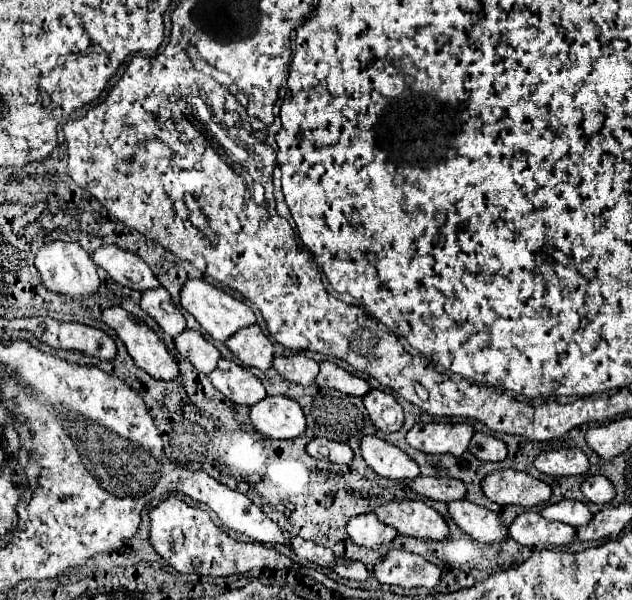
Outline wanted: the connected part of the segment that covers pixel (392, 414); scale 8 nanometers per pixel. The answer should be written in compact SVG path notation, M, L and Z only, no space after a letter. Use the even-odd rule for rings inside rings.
M369 390L363 396L371 422L381 432L397 432L403 426L403 408L393 394L383 390Z

